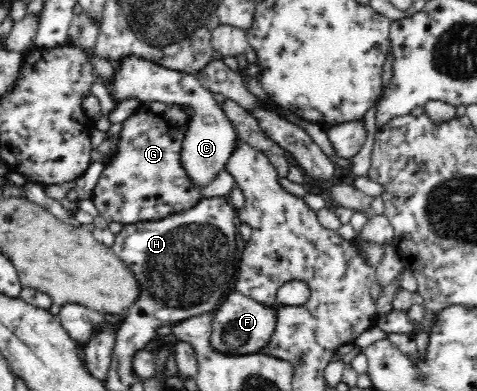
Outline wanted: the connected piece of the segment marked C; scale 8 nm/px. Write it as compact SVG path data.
M125 57L125 60L116 66L115 82L109 86L108 90L113 95L112 98L117 101L116 104L135 98L142 103L159 102L192 108L191 126L181 142L179 158L187 173L187 179L193 183L193 186L199 189L206 187L224 168L229 154L233 152L237 141L240 140L220 104L213 99L210 90L197 76L173 72L139 57Z

